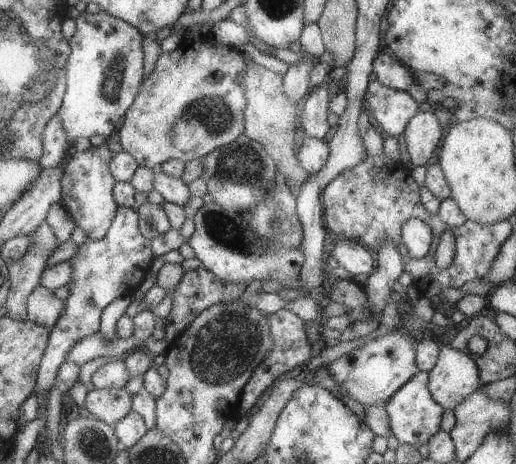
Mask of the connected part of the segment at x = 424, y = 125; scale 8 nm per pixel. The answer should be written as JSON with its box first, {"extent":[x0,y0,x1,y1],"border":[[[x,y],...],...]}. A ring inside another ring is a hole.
{"extent":[403,112,443,167],"border":[[[417,112],[405,125],[403,139],[409,156],[409,163],[414,167],[427,163],[433,155],[437,143],[443,137],[442,127],[437,117],[431,112]]]}

